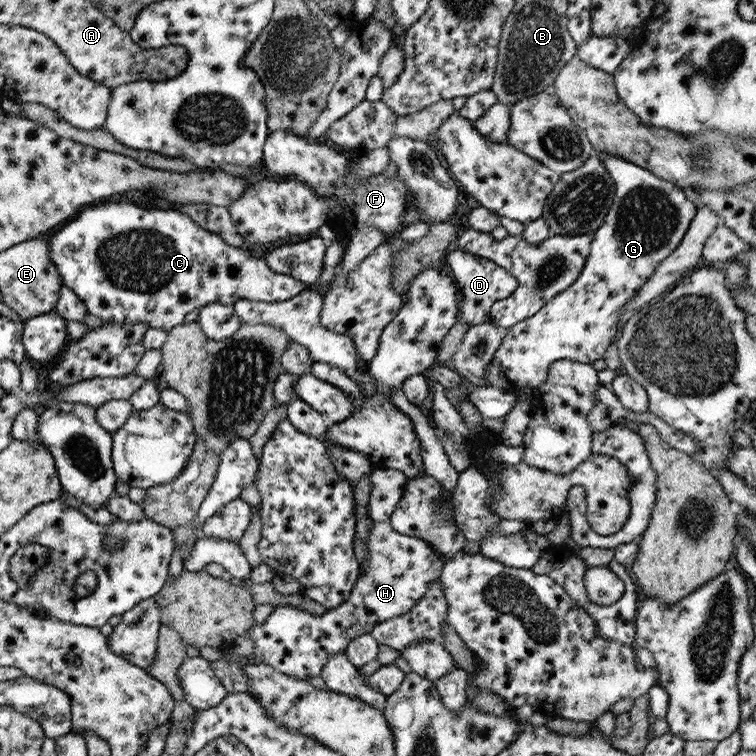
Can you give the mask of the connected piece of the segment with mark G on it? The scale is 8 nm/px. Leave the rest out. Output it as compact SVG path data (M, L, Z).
M605 153L601 162L613 179L615 190L603 222L591 237L589 253L577 279L536 314L502 331L500 346L487 366L487 386L510 390L527 385L537 389L545 381L549 365L556 360L565 359L590 365L593 360L602 358L615 336L620 309L636 296L640 286L650 278L659 262L675 250L689 227L696 205L683 188L660 179L651 171L624 161L621 157Z

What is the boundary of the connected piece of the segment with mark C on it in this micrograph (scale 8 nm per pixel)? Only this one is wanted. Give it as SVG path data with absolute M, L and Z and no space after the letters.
M122 200L81 208L75 216L64 222L57 232L51 235L51 239L49 239L49 258L62 284L68 286L83 302L88 314L100 318L103 323L107 324L127 325L144 322L149 328L159 328L165 332L178 326L189 312L197 311L201 306L213 303L232 306L235 300L241 298L267 303L284 302L289 298L294 298L299 292L309 289L309 285L299 282L289 275L269 270L263 259L251 256L250 250L245 246L227 246L227 243L223 242L217 234L211 234L211 232L202 229L186 214L168 207L141 208L141 206L135 206L135 204L129 204L129 202L123 202Z

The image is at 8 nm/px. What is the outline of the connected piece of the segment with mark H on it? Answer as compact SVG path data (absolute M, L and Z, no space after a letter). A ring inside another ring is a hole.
M385 469L373 470L368 478L369 533L365 544L369 558L363 565L363 573L357 575L347 599L320 615L312 615L291 605L273 605L265 621L253 624L247 631L256 652L261 655L260 662L287 676L307 680L307 676L319 675L327 658L344 651L350 640L369 634L380 622L409 612L441 574L445 561L428 544L391 528L390 514L401 498L406 476L399 470Z

